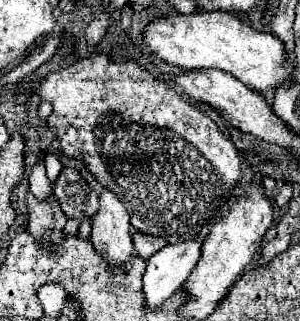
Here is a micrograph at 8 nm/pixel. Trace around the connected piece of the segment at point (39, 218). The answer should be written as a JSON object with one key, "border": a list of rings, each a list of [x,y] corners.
{"border":[[[32,192],[26,196],[28,204],[28,232],[34,238],[42,238],[42,234],[48,230],[50,240],[58,242],[62,228],[66,224],[66,216],[62,216],[62,208],[58,208],[58,200],[54,200],[54,192],[50,192],[44,200],[36,198]]]}

